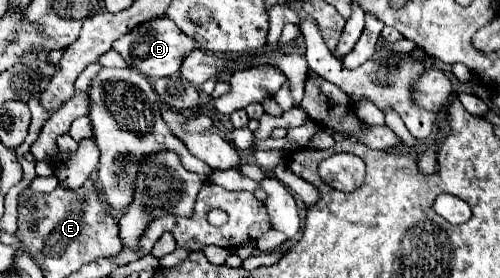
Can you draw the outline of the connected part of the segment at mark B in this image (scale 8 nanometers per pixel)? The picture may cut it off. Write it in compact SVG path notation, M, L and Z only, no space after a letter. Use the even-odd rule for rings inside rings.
M155 18L153 22L147 22L145 26L137 26L137 30L131 30L129 34L121 36L117 42L113 42L113 48L123 56L127 66L137 68L137 72L145 74L147 78L165 78L179 72L181 60L185 58L185 54L189 54L195 48L195 42L187 34L179 32L173 20Z

